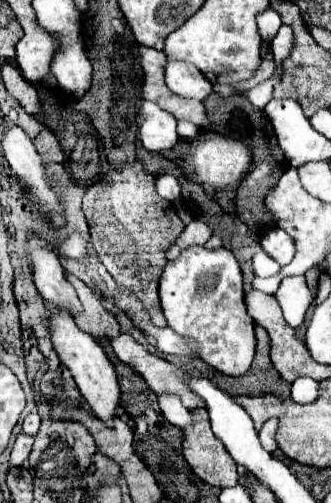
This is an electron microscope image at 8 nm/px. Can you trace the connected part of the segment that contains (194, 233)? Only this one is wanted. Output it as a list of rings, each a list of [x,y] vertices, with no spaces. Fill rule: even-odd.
[[[197,219],[191,221],[191,223],[185,227],[183,237],[179,237],[177,243],[173,243],[173,245],[169,247],[169,251],[167,251],[167,259],[169,259],[169,261],[177,259],[179,253],[181,253],[183,249],[191,247],[191,245],[205,245],[209,237],[211,237],[211,229],[209,229],[203,221],[197,221]]]

